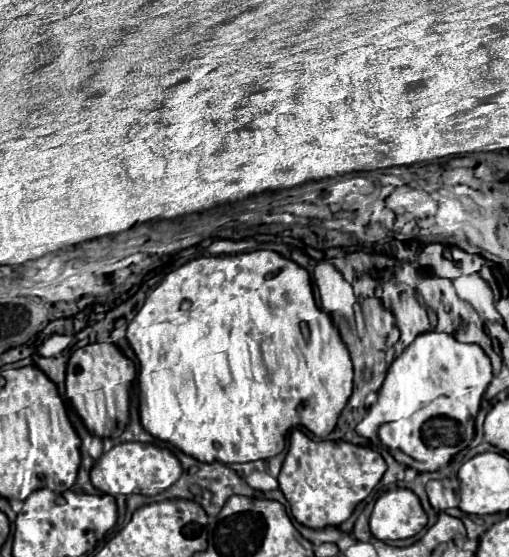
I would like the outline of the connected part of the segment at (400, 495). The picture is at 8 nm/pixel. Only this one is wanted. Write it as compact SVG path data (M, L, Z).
M394 489L380 495L370 517L372 535L380 541L408 539L426 527L426 513L410 489Z

